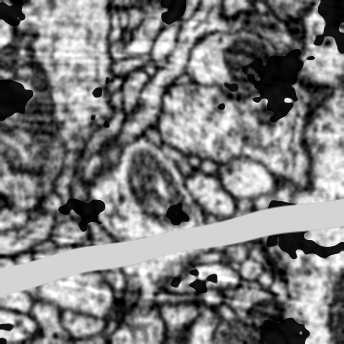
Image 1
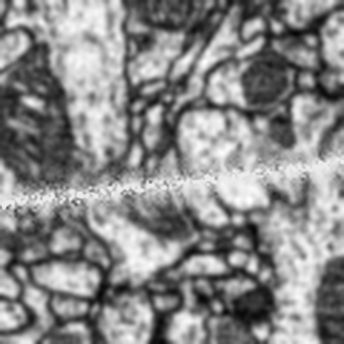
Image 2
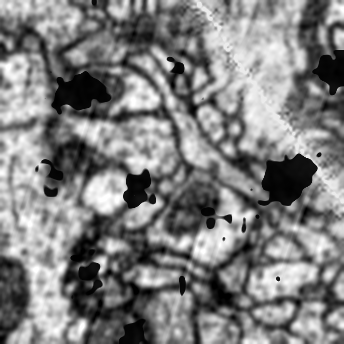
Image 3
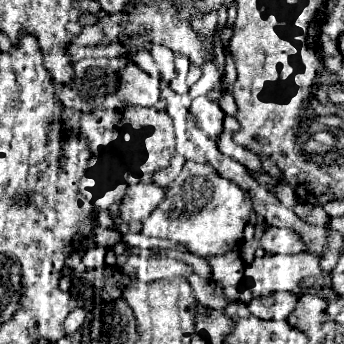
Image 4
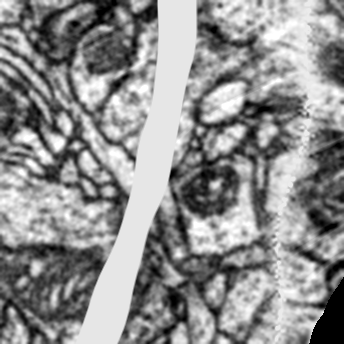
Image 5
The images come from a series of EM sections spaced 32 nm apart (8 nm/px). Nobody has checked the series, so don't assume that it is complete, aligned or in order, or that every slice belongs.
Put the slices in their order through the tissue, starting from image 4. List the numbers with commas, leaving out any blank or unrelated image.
4, 3, 5, 1, 2

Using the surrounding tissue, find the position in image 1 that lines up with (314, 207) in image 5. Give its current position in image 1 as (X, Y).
(204, 322)

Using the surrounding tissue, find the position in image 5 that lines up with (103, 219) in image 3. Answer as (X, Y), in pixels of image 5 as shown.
(244, 111)

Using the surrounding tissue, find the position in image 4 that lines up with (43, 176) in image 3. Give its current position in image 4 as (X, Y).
(38, 169)

